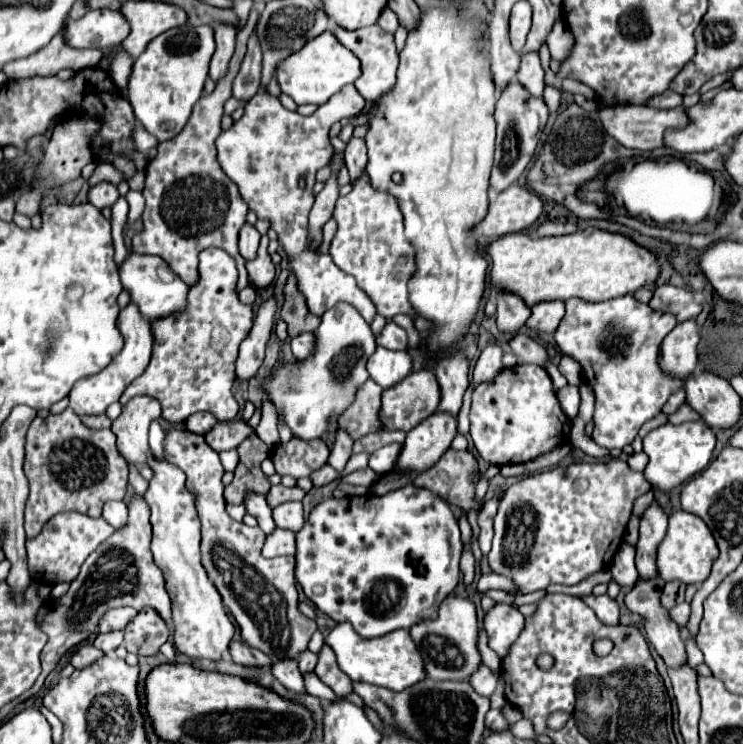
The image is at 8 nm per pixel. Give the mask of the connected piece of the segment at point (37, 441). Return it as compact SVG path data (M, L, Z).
M62 411L60 415L48 415L46 419L36 417L30 423L26 433L26 457L24 457L24 473L30 481L30 495L26 501L24 513L24 529L26 537L32 539L42 531L42 525L56 513L62 511L78 511L90 517L102 515L102 505L106 501L122 501L128 487L128 463L116 449L116 439L112 429L90 429L86 427L80 417L70 411Z

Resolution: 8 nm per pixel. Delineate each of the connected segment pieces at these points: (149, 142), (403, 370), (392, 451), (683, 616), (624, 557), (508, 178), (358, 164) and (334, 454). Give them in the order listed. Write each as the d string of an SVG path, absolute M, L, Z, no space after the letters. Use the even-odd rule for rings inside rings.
M136 125L134 129L136 129L136 137L134 137L134 139L138 139L138 141L136 141L136 147L138 147L142 153L148 153L152 147L158 145L156 139L154 139L154 135L150 135L142 125Z
M376 347L374 355L368 359L368 373L382 389L400 383L412 369L412 359L406 351L390 351Z
M392 443L392 445L386 445L386 447L378 449L378 451L374 451L370 455L370 469L374 469L378 475L388 473L396 465L400 449L402 449L400 443Z
M680 603L680 605L674 605L674 607L670 609L670 617L672 617L678 625L686 625L688 615L690 615L690 605L688 605L688 603Z
M622 545L610 565L610 573L612 579L620 585L620 587L634 587L636 579L638 579L638 571L634 565L634 547L632 545Z
M510 81L510 85L504 87L504 91L500 93L500 99L496 103L496 125L498 125L496 155L494 155L494 169L492 169L492 177L490 177L490 185L498 193L504 191L506 187L510 187L532 161L536 145L542 135L542 129L548 119L548 109L550 109L550 113L560 111L560 91L548 83L544 87L544 99L532 99L532 95L526 89L522 89L522 83L518 83L518 81Z
M350 137L350 141L346 143L346 149L344 149L344 163L346 163L348 171L350 171L352 181L356 181L356 179L362 175L366 163L368 163L364 139L360 139L360 137Z
M338 431L336 433L336 441L334 441L334 447L330 451L330 457L328 457L328 463L336 469L336 471L342 471L344 465L348 463L350 455L352 455L352 439L346 431Z

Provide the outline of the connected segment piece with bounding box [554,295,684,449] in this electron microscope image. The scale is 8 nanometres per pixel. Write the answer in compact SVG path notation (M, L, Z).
M634 295L616 297L604 303L586 303L582 299L566 301L566 315L554 333L558 349L580 363L586 383L594 391L594 431L592 439L606 449L622 449L634 441L644 421L656 417L668 397L684 383L670 379L658 367L662 339L676 327L670 313L660 313L634 299Z

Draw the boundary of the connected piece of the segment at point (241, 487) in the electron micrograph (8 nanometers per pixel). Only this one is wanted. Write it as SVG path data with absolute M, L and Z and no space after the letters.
M252 433L248 435L248 439L240 443L238 453L240 453L240 463L234 471L236 477L232 485L224 489L224 499L234 505L244 503L246 491L254 491L260 495L266 495L266 491L270 491L270 481L260 469L260 463L270 455L266 443L256 433Z

